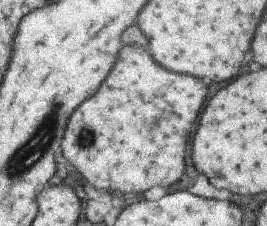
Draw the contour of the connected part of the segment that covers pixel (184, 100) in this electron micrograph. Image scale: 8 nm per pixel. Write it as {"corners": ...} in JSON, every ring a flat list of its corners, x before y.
{"corners":[[122,45,116,53,114,66,96,94,84,100,68,118,60,140,60,152,84,178,82,182,87,189,122,192,122,196,138,198,152,186,174,186,172,182,176,182,184,172,186,142,206,100,206,86,202,86,194,76,182,76,160,68,148,52,148,49,136,45]]}

